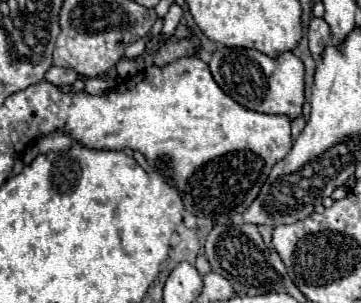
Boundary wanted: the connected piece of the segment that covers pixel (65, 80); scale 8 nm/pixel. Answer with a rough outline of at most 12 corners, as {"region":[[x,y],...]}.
{"region":[[52,66],[46,80],[54,86],[72,86],[76,72]]}

